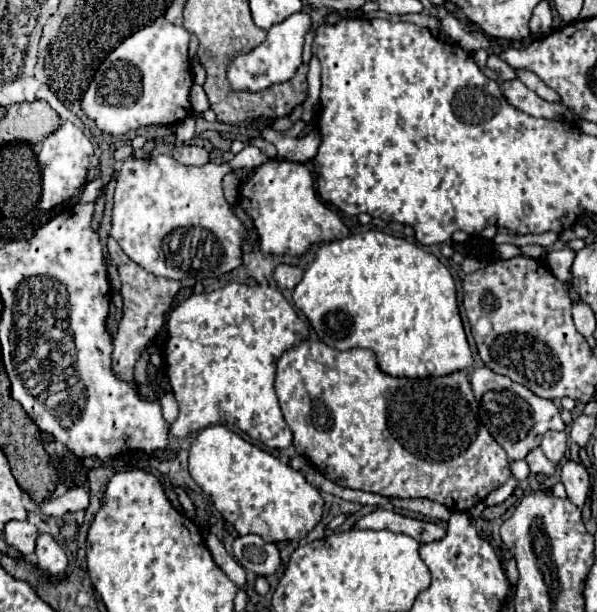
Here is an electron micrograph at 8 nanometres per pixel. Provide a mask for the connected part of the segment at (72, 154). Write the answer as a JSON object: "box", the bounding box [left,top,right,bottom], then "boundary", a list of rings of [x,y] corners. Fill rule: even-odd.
{"box":[37,122,95,210],"boundary":[[[65,122],[57,132],[53,132],[45,142],[41,144],[41,152],[37,156],[43,182],[41,182],[41,210],[51,210],[53,206],[69,200],[71,196],[77,194],[77,190],[85,184],[87,176],[87,166],[89,166],[89,156],[95,152],[91,140],[71,122]]]}

